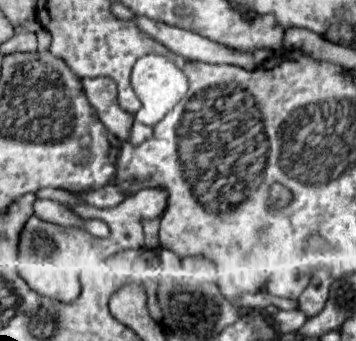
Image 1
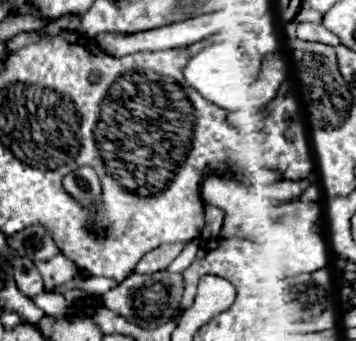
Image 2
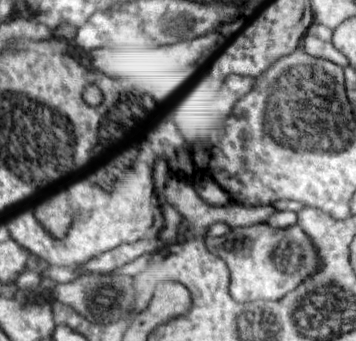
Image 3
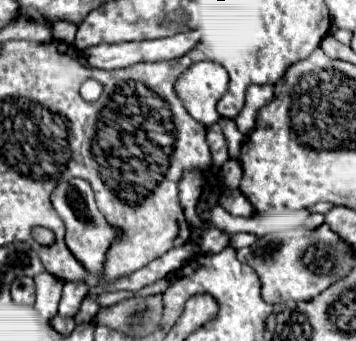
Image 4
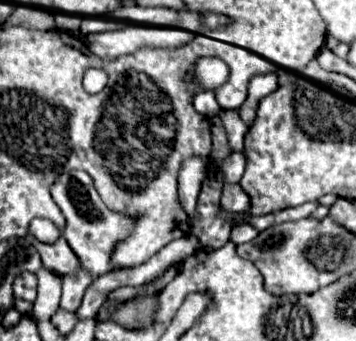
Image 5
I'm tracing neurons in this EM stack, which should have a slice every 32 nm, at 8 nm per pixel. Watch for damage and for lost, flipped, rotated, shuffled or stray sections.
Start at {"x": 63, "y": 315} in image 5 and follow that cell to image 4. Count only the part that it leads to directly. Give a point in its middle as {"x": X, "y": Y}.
{"x": 65, "y": 325}

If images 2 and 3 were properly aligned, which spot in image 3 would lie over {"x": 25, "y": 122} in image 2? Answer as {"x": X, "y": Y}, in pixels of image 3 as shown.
{"x": 21, "y": 135}

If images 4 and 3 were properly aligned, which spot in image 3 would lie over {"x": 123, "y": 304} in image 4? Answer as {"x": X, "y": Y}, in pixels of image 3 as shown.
{"x": 87, "y": 284}

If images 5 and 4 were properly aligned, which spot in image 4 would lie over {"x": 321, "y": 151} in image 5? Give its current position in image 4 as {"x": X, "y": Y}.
{"x": 319, "y": 159}

